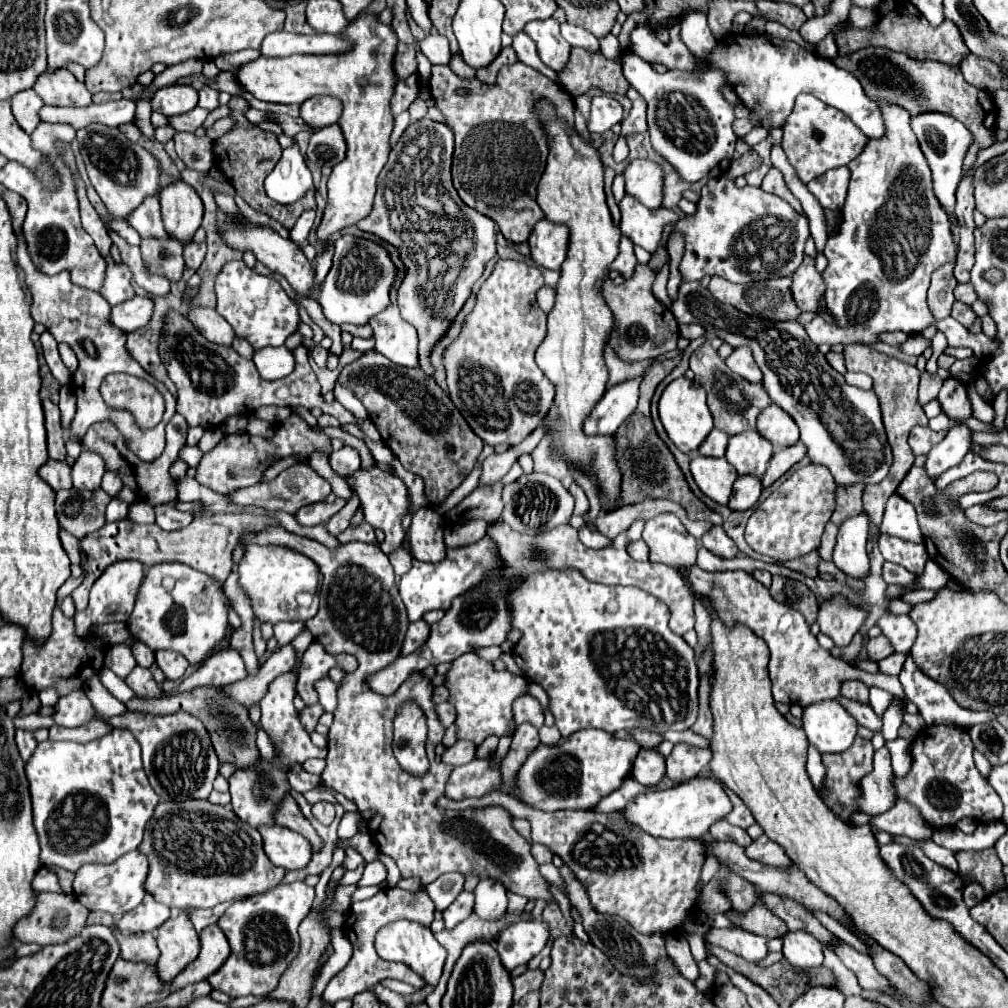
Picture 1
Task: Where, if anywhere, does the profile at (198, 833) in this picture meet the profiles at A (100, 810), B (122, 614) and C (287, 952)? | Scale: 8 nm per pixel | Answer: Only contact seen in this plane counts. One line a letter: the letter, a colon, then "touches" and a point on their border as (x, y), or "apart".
A: touches (147, 823)
B: apart
C: touches (255, 894)

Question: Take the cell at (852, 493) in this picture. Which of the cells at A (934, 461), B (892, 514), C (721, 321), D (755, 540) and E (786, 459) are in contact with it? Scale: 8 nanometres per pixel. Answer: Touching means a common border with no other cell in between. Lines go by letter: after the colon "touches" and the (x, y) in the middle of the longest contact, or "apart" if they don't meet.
A: apart
B: apart
C: touches (851, 484)
D: touches (834, 502)
E: apart

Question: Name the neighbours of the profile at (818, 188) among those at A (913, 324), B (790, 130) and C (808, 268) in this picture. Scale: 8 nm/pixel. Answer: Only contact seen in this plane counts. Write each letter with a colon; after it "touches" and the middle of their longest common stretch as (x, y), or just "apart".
A: touches (847, 187)
B: touches (825, 171)
C: apart

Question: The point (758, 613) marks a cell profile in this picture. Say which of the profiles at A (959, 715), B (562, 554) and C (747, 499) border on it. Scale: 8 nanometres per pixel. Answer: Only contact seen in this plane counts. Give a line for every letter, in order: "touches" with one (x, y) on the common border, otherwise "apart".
A: touches (902, 686)
B: touches (687, 583)
C: apart

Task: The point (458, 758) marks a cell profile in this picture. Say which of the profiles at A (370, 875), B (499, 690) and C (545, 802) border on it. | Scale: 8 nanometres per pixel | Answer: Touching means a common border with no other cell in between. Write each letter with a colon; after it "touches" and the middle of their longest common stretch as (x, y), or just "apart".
A: apart
B: touches (468, 740)
C: apart

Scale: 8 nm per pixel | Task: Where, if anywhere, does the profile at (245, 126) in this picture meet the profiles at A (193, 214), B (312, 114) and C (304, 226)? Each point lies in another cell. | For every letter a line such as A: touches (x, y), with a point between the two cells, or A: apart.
A: apart
B: apart
C: touches (299, 215)

